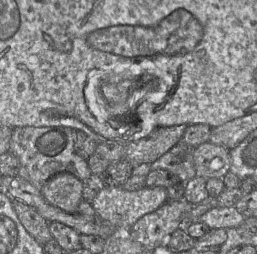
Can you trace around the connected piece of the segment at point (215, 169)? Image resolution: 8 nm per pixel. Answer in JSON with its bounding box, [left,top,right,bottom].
[194,141,231,178]

